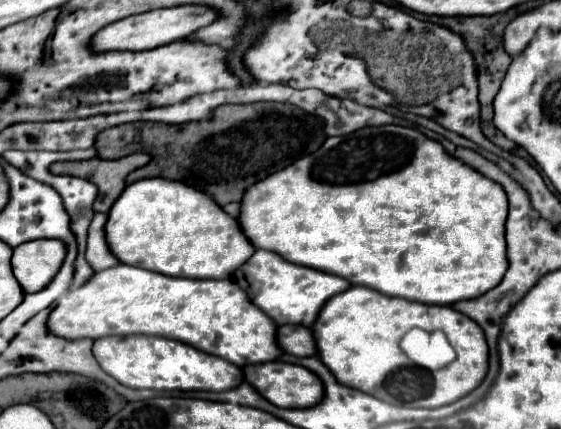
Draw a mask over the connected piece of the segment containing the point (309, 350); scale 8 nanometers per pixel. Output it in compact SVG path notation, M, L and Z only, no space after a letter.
M278 326L276 328L276 342L280 350L304 358L304 356L314 356L316 346L314 346L314 336L310 328L304 326Z

